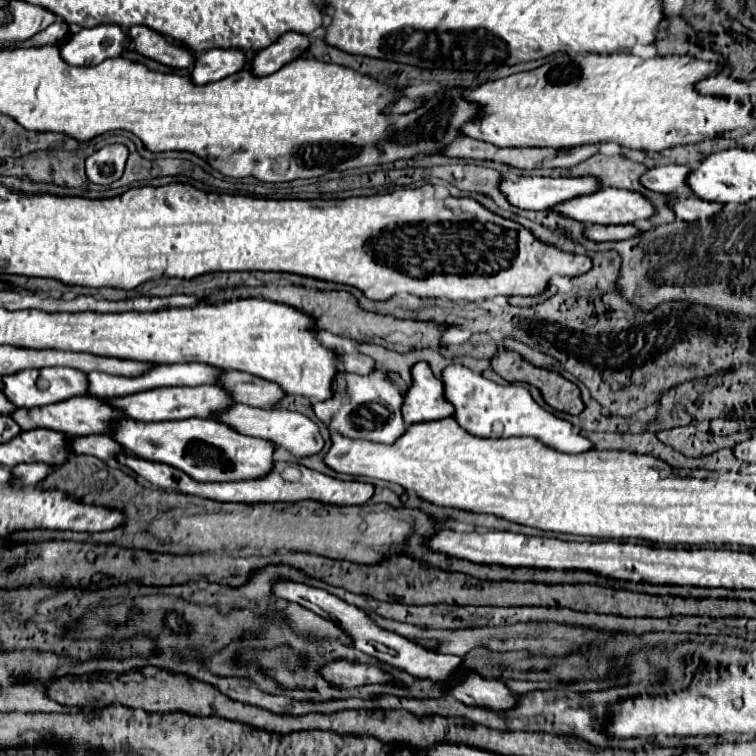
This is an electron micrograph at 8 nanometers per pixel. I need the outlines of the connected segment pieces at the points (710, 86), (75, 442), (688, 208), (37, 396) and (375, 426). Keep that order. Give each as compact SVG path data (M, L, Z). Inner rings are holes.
M717 74L717 76L711 76L711 78L703 80L703 82L699 82L697 90L703 92L703 94L727 96L727 98L737 98L737 100L751 98L751 86L741 82L741 80L731 78L727 74Z
M77 436L69 440L73 454L89 454L99 460L115 458L123 452L121 444L117 444L111 436Z
M677 200L677 202L673 202L673 210L677 212L677 216L687 222L715 216L717 212L721 212L721 208L723 208L723 204L707 202L707 200Z
M73 368L23 370L5 376L5 396L19 408L45 406L87 394L87 376Z
M373 372L369 376L351 374L351 398L343 404L339 398L331 398L325 402L313 402L315 416L331 430L351 440L369 440L377 444L393 444L401 432L405 432L405 422L401 414L403 396L401 392L389 384L385 372Z

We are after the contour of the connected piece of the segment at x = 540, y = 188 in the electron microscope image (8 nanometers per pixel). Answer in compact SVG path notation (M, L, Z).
M589 176L579 178L521 178L519 182L511 182L503 178L501 192L513 206L525 210L545 210L555 204L561 204L573 196L585 196L589 192L597 192L601 184L597 180L589 180Z

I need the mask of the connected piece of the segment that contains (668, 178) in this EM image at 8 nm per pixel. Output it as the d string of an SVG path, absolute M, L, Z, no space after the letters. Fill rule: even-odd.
M659 166L659 168L649 168L641 176L641 184L649 190L655 192L665 192L673 194L681 188L687 188L687 178L689 178L691 168L689 166Z

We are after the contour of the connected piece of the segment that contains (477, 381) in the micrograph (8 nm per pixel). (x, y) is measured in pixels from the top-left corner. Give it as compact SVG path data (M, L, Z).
M451 364L443 370L441 382L445 386L445 398L455 406L455 420L473 436L481 438L509 438L509 436L533 436L541 440L543 444L549 444L555 450L577 454L593 448L593 444L579 434L579 430L541 408L529 394L525 386L517 384L495 384L487 378L483 378L477 372L471 372L469 368L461 364Z

